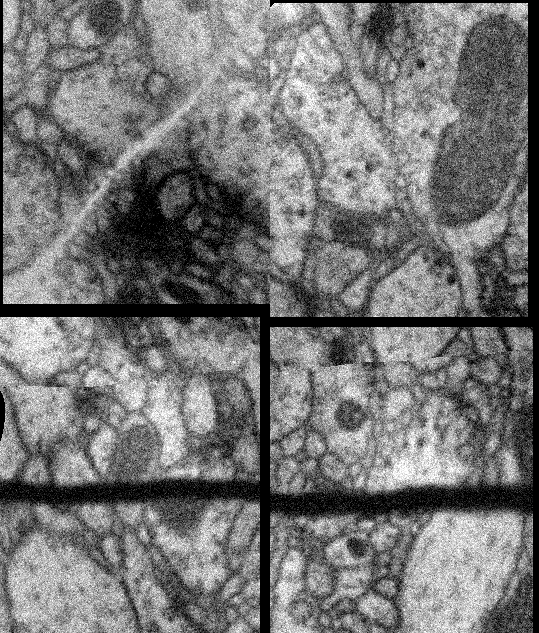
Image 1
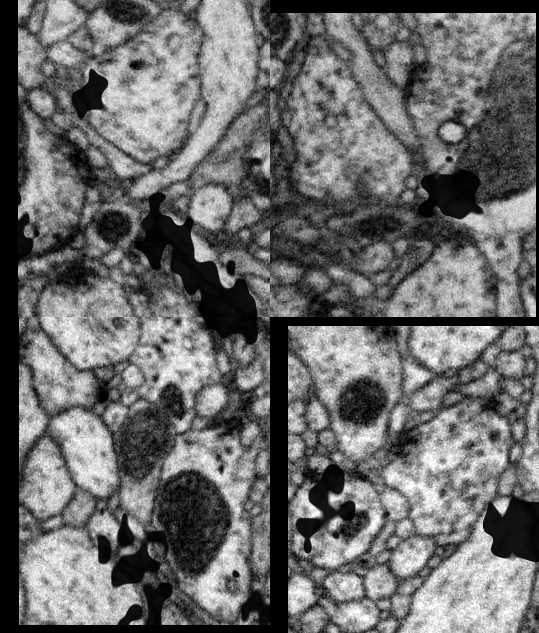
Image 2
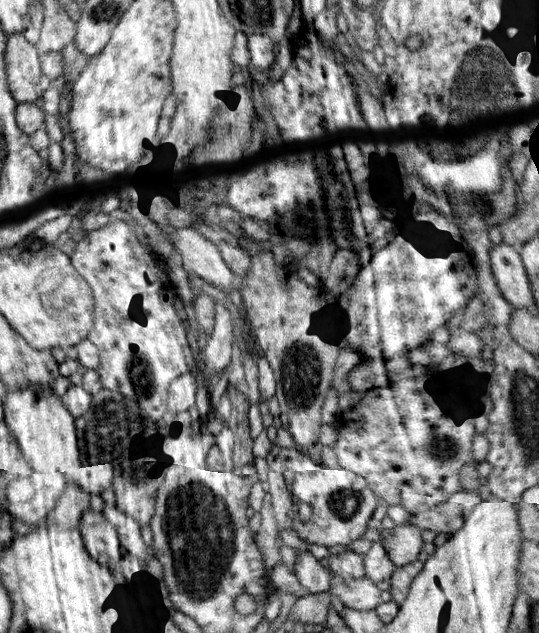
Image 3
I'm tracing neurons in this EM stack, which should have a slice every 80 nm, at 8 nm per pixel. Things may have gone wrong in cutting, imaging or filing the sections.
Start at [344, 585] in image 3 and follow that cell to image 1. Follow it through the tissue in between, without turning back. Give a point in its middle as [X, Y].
[354, 584]

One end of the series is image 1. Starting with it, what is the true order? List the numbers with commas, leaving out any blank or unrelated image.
1, 2, 3

